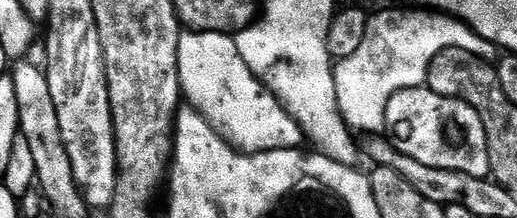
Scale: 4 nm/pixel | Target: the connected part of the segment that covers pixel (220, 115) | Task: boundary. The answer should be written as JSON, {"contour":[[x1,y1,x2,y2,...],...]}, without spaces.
{"contour":[[218,30,181,33,176,45,176,67,180,73,180,89,183,97,187,101,189,98,200,109,201,116,208,121,207,125,223,135,237,151,286,150,295,147,296,141,301,141,300,128,293,119,288,117,284,107,273,101,271,97,263,98,260,95,261,85,254,79,253,73,248,70,246,64,236,54,233,39,227,33]]}

